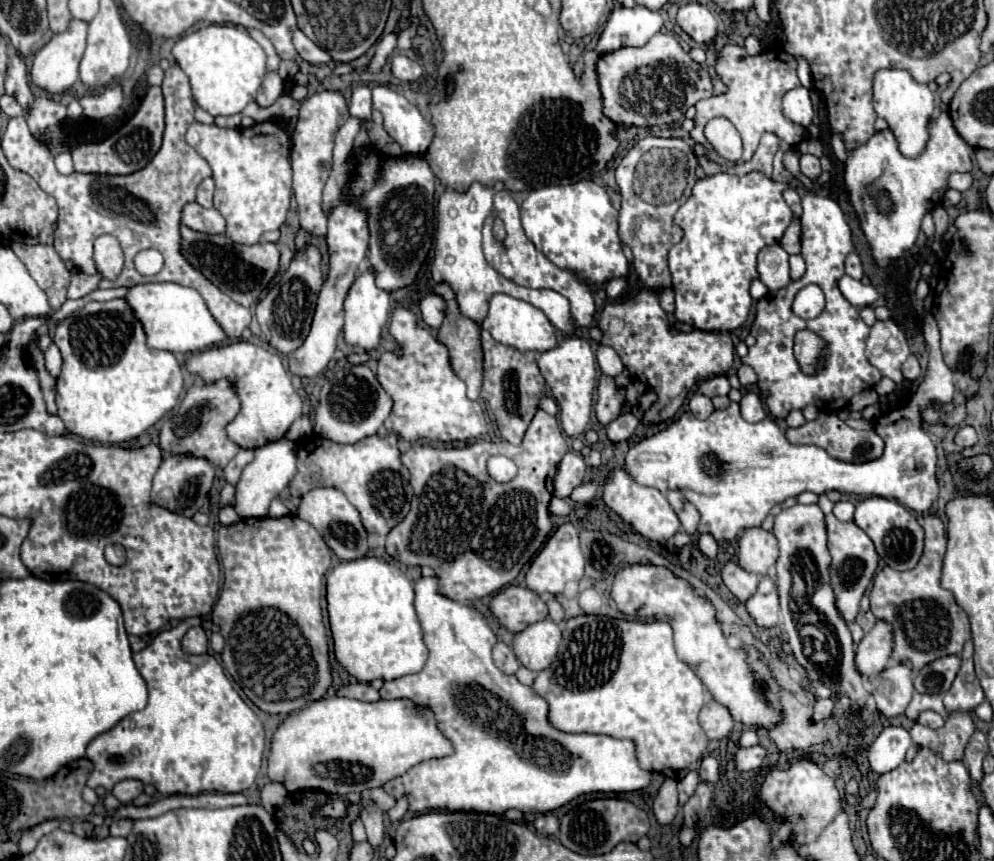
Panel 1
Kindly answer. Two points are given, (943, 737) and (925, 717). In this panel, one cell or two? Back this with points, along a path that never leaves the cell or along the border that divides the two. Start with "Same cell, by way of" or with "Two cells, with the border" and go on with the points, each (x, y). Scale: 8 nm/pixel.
Two cells, with the border (917, 721), (922, 726), (937, 730), (944, 726), (945, 719)

